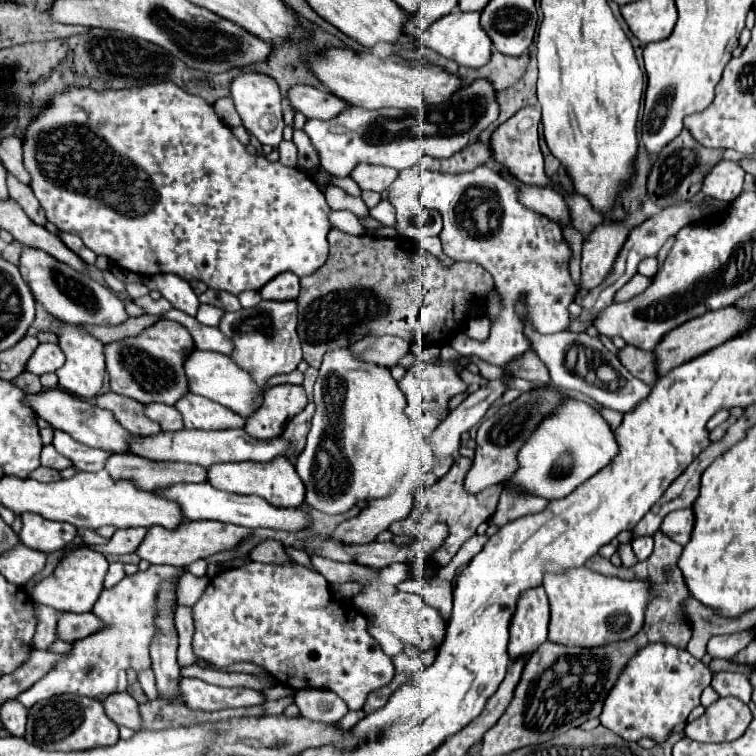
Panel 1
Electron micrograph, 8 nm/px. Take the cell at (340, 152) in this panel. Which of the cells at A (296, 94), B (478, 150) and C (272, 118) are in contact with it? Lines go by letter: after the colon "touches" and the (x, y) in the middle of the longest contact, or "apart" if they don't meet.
A: touches (331, 117)
B: touches (449, 155)
C: apart

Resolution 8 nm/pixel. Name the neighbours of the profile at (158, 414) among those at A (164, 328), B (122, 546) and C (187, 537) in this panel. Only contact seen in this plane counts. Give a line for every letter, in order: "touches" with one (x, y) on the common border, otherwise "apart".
A: touches (160, 402)
B: apart
C: apart

